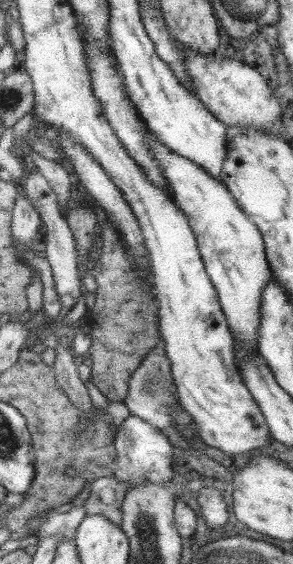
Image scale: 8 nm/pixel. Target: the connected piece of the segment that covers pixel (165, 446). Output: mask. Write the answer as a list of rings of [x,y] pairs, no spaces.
[[[130,415],[119,428],[115,429],[113,436],[117,455],[113,476],[123,489],[131,489],[138,485],[163,483],[172,479],[174,476],[172,468],[173,446],[160,429],[149,425],[140,417]]]

